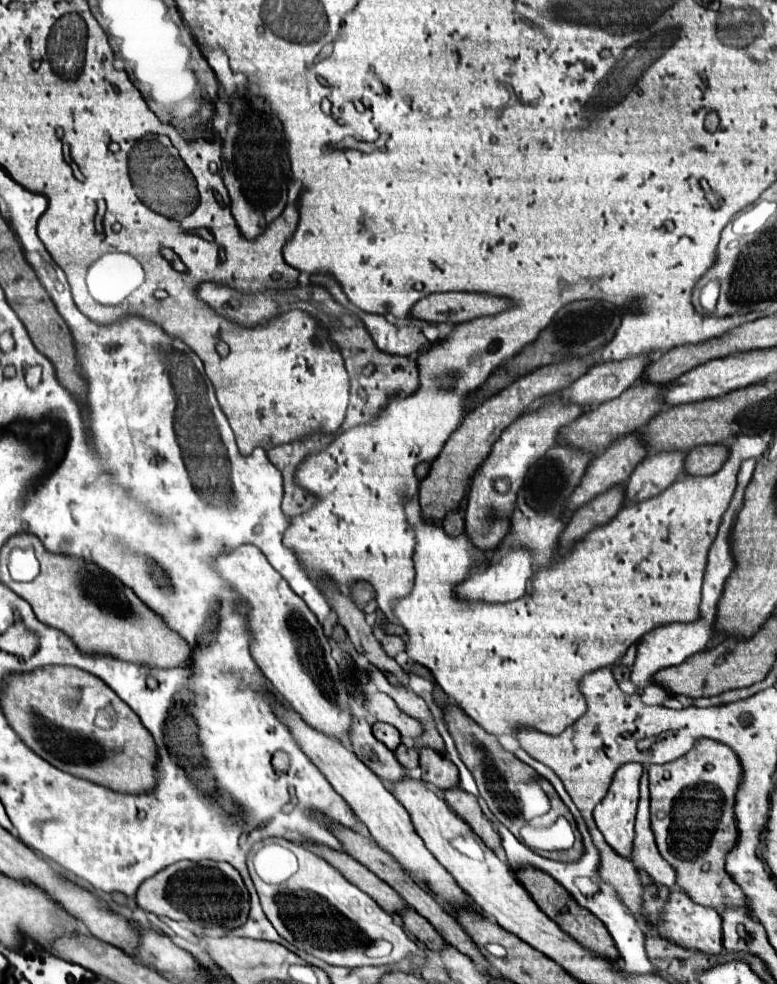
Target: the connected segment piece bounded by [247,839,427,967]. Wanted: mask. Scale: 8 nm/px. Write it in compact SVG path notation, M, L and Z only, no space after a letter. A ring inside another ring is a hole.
M263 839L259 841L247 855L247 867L251 873L251 879L255 883L255 889L261 899L261 907L267 915L267 919L273 923L277 933L289 941L295 949L301 949L309 955L315 955L317 959L329 963L329 965L341 965L341 967L361 967L361 965L389 965L389 963L409 963L409 965L421 965L427 961L425 949L419 947L417 941L413 941L401 925L393 921L393 915L389 915L385 909L381 909L367 893L351 885L337 869L333 869L327 861L311 853L305 845L293 843L287 839ZM265 843L281 843L283 847L291 849L295 857L299 859L299 871L289 877L289 883L283 885L267 885L261 881L261 877L253 869L251 857L255 855L255 849L259 849ZM383 939L393 945L391 955L385 959L371 959L365 955L365 949L371 941Z

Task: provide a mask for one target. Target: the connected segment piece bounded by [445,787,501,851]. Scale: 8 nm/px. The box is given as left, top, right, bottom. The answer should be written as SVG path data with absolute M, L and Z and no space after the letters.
M455 787L455 789L445 791L445 801L483 839L483 843L489 849L493 849L493 851L501 849L501 835L493 829L491 821L483 815L475 795L469 795L461 787Z

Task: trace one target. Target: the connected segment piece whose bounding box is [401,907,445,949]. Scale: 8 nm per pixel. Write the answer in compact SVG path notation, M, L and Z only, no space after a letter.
M405 907L405 909L401 911L401 919L403 919L403 923L405 923L405 929L407 929L415 939L427 943L429 949L439 949L439 947L445 943L443 937L435 931L435 927L433 927L425 917L421 917L415 909Z

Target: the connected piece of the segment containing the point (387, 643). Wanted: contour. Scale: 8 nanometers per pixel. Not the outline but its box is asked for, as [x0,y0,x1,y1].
[381,635,405,659]

